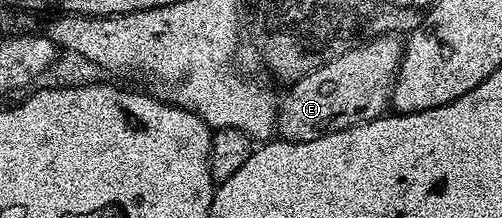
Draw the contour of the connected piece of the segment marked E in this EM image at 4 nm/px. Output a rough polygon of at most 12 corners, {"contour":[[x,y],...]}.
{"contour":[[375,35],[289,84],[277,134],[316,141],[392,103],[403,40]]}

